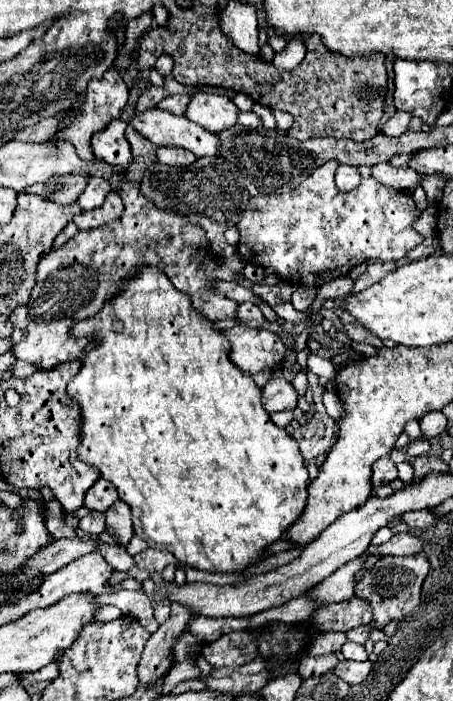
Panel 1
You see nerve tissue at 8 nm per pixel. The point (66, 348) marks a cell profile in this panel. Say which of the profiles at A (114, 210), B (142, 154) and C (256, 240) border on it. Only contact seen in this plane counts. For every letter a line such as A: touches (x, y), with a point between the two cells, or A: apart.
A: touches (112, 220)
B: touches (131, 180)
C: touches (240, 258)

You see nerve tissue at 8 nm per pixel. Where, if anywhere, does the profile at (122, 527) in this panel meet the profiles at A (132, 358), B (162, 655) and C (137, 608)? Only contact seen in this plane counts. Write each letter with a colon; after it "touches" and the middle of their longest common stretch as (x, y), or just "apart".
A: touches (131, 513)
B: apart
C: apart

